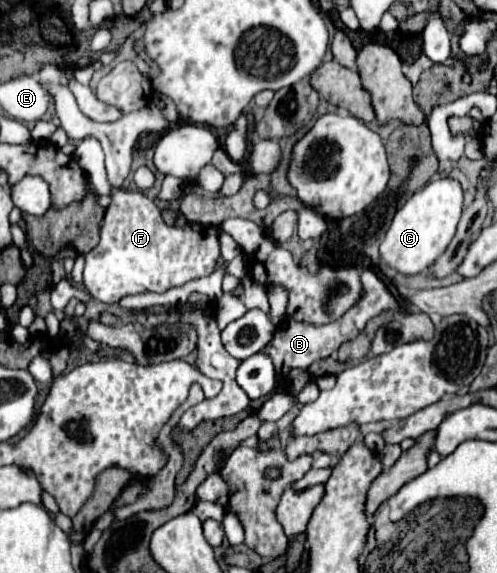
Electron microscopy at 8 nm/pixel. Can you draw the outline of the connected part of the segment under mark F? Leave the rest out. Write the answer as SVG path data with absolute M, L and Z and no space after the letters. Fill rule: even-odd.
M120 186L112 188L110 198L112 202L106 208L106 216L100 228L100 242L94 250L86 254L86 266L84 266L84 286L94 300L104 304L116 304L124 296L132 296L132 294L166 292L190 280L210 276L214 270L218 270L220 232L216 226L190 224L190 222L186 226L168 226L162 220L162 210L156 206L154 200L150 200L142 192L122 190Z

